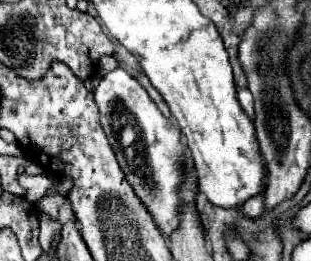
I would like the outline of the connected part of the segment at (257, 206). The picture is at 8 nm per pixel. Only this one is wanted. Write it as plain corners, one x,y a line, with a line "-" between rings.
263,192
263,194
257,194
255,198
249,198
249,200
243,204
243,208
245,208
245,214
247,214
249,218
261,216
263,210
265,210
265,192

